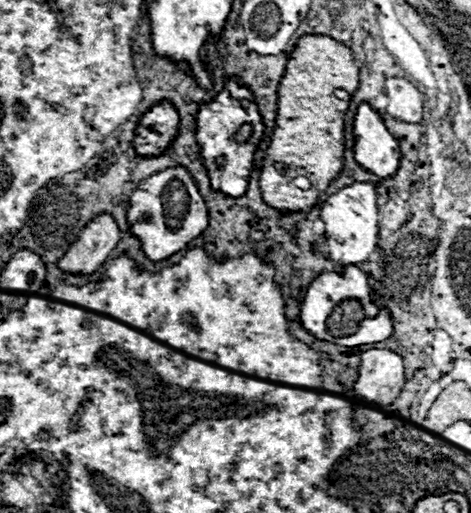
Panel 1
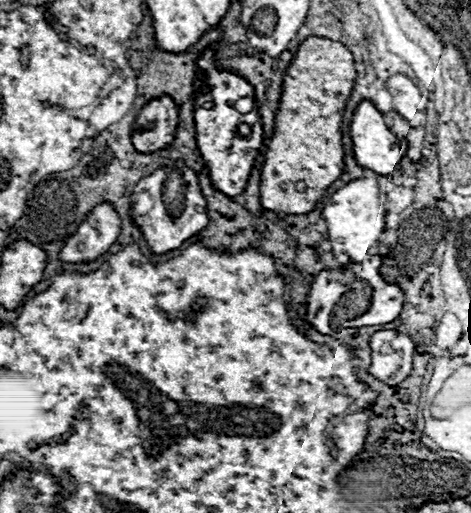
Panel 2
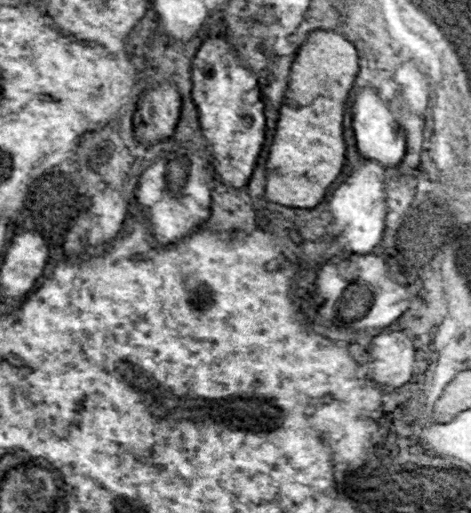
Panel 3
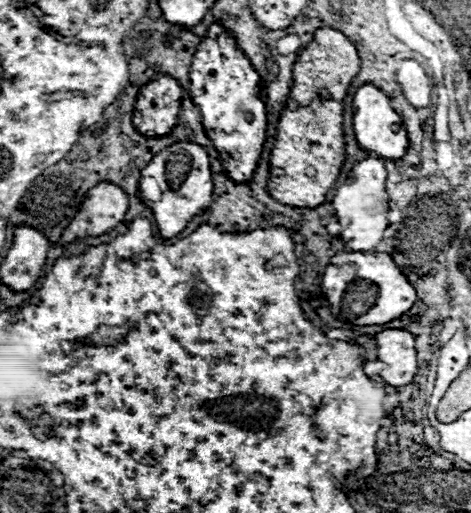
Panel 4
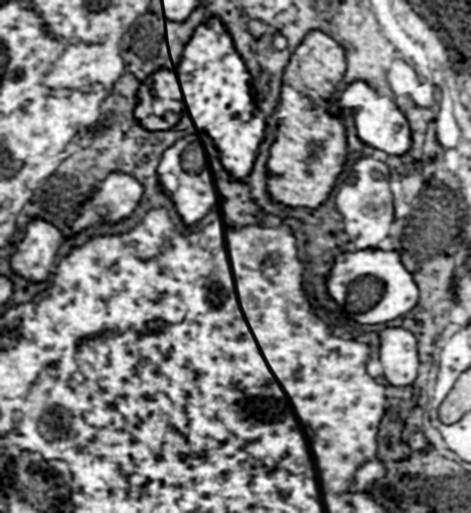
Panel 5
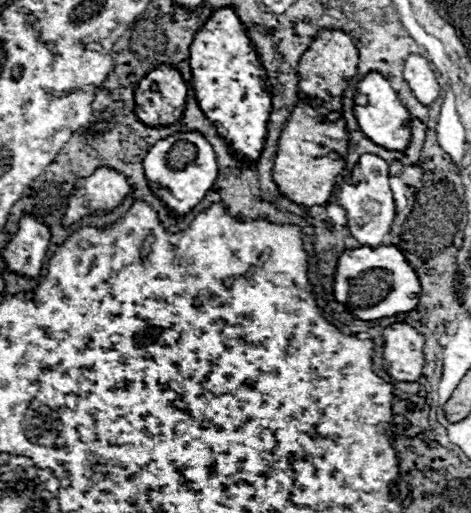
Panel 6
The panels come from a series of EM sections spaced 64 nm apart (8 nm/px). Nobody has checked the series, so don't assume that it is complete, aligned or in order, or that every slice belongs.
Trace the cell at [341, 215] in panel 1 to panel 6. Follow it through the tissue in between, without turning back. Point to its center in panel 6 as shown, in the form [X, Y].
[371, 207]

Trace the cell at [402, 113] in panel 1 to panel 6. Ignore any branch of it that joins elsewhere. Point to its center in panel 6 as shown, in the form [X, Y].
[425, 86]

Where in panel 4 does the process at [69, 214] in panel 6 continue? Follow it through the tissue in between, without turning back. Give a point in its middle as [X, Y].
[104, 209]

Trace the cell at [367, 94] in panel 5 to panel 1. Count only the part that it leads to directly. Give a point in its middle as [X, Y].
[376, 148]

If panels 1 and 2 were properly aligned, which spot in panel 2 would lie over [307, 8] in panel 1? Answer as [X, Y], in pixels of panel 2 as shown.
[306, 11]

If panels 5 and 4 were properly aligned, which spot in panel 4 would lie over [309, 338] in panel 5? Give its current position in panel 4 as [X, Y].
[308, 337]

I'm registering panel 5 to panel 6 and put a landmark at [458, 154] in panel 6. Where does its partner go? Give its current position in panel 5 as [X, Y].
[461, 154]

